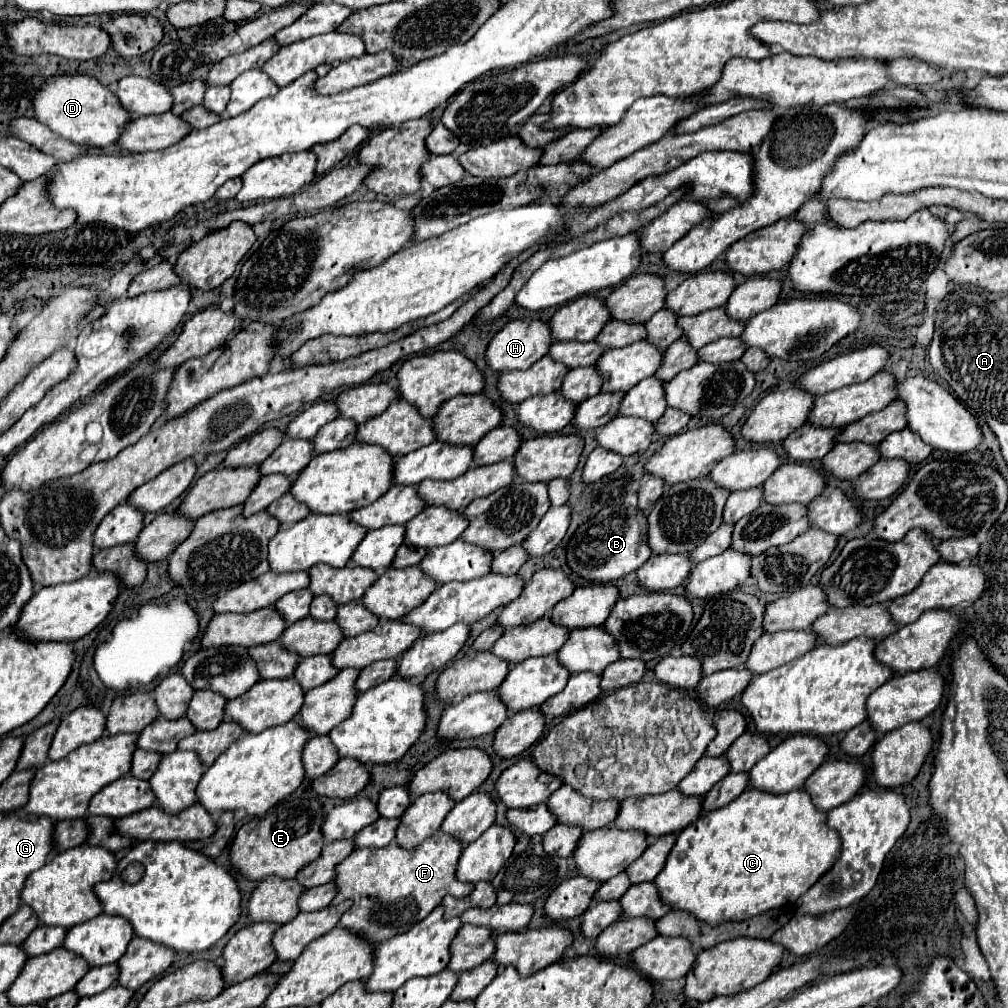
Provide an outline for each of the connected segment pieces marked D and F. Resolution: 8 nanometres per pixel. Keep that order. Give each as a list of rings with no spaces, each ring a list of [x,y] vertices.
[[[88,75],[50,77],[34,95],[34,113],[36,119],[48,125],[54,133],[84,147],[116,145],[122,129],[132,121],[130,111],[120,105],[114,91]]]
[[[438,831],[414,849],[402,849],[398,843],[378,849],[356,849],[336,869],[338,895],[332,905],[346,899],[354,901],[352,909],[342,915],[340,925],[368,937],[368,941],[378,945],[398,933],[406,933],[434,907],[438,907],[446,895],[470,895],[474,885],[456,879],[460,853],[462,841],[454,835],[446,835],[444,831]]]

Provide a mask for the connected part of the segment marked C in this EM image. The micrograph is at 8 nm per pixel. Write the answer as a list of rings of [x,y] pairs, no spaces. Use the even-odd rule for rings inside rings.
[[[750,787],[726,807],[710,811],[708,817],[702,815],[678,833],[676,845],[656,877],[656,885],[664,903],[670,903],[674,909],[686,909],[710,925],[744,921],[768,909],[792,905],[806,889],[810,889],[810,885],[814,885],[814,881],[818,881],[818,877],[822,877],[822,873],[826,873],[826,869],[834,867],[840,849],[840,837],[826,825],[826,813],[814,807],[804,789],[774,795]]]

